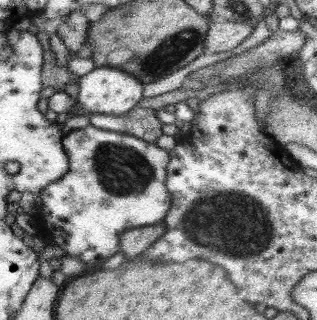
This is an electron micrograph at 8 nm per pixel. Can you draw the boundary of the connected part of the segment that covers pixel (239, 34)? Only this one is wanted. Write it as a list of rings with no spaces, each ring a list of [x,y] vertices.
[[[214,19],[206,32],[204,49],[207,48],[208,54],[230,51],[244,42],[252,32],[252,25],[242,21]]]

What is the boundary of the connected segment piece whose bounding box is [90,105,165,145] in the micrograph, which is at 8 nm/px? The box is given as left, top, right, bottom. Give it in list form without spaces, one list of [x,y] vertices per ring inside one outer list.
[[[139,105],[120,116],[92,113],[90,125],[104,131],[136,136],[136,138],[155,145],[165,128],[164,124],[156,117],[154,109],[142,108]]]

